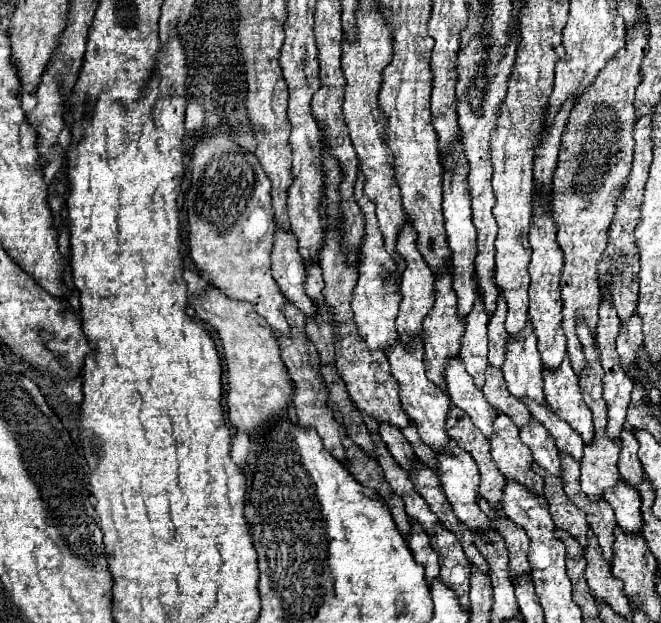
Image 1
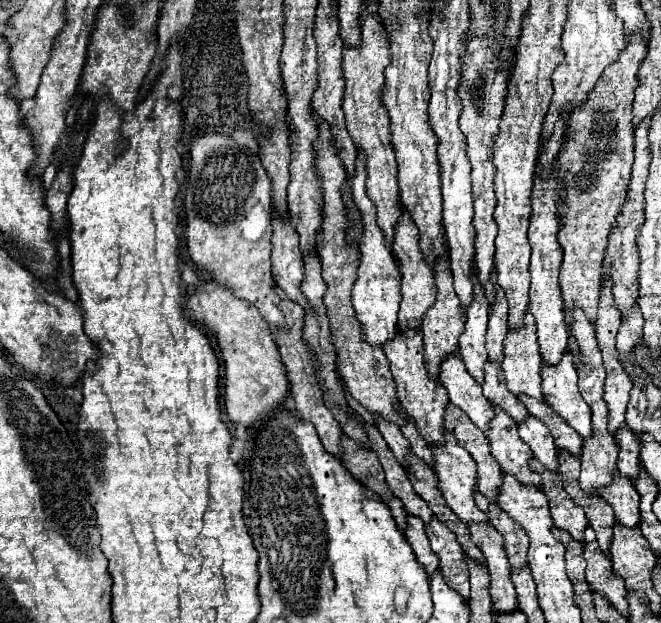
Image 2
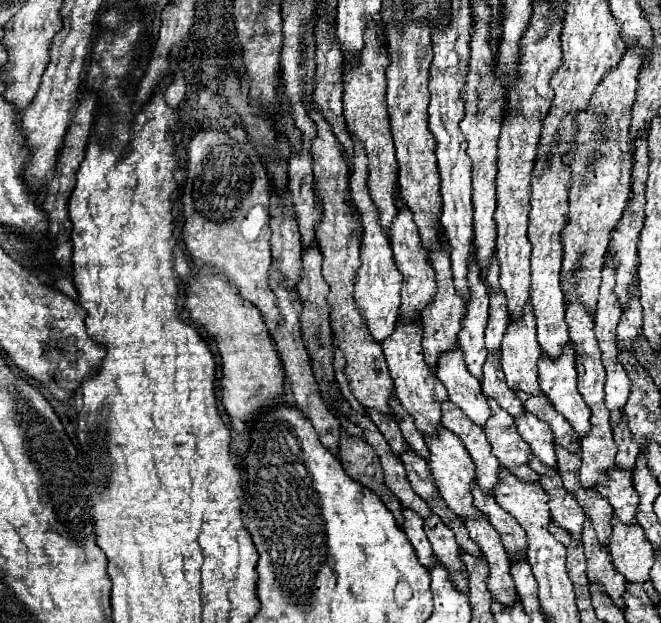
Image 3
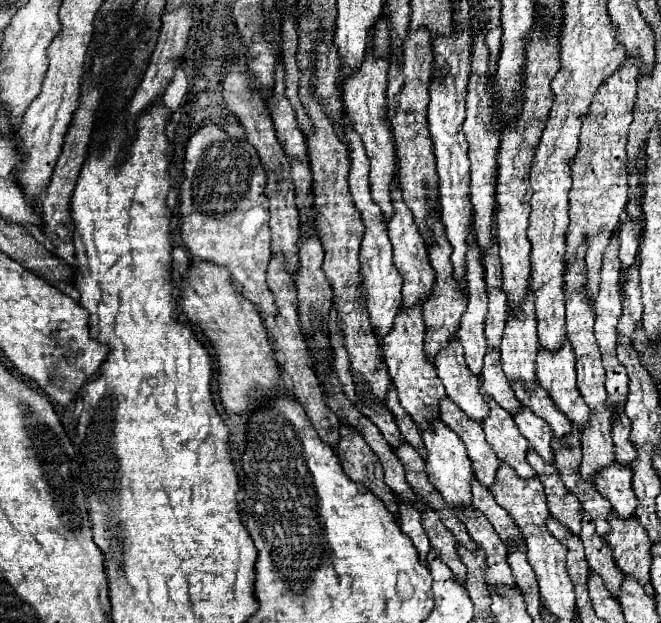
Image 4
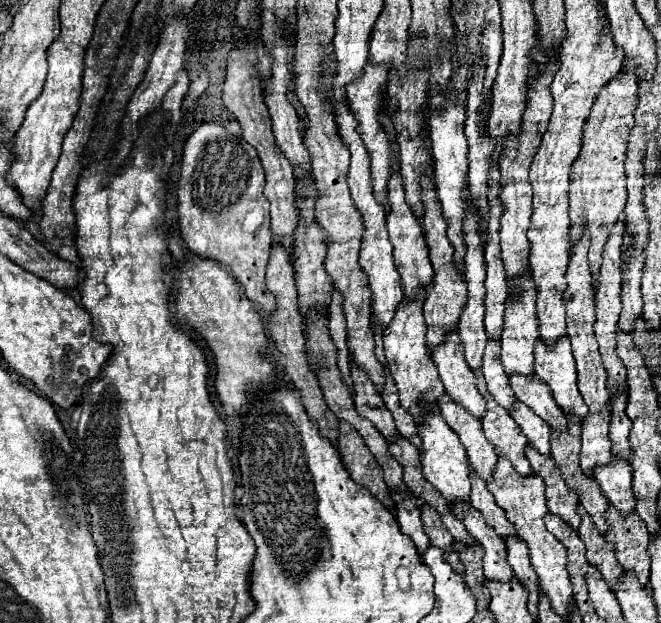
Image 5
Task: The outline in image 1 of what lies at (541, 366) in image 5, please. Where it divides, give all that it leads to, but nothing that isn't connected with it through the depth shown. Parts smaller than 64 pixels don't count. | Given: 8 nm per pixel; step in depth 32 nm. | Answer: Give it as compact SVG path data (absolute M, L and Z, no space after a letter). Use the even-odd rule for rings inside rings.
M564 358L556 372L544 370L544 394L546 402L558 418L564 418L584 440L584 444L592 444L594 426L592 412L582 400L582 392L578 386L578 376L574 374L570 360Z

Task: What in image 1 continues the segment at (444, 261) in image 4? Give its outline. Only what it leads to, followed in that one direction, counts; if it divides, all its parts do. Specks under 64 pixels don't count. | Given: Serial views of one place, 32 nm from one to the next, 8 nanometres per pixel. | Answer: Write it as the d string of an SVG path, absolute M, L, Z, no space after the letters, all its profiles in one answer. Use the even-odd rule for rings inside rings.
M440 276L436 280L436 302L432 306L432 312L428 312L428 318L424 318L424 362L426 362L426 378L432 380L438 388L442 388L446 394L446 382L444 372L448 368L448 362L458 358L462 348L462 334L464 334L464 320L456 316L456 294L452 290L452 278Z

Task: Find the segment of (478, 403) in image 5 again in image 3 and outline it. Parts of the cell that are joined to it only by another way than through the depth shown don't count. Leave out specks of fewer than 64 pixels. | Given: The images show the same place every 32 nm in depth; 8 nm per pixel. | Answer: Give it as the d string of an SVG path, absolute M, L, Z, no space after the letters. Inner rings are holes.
M460 346L452 352L444 352L436 376L446 386L450 400L462 408L474 424L484 428L492 416L492 410L482 394L480 382L466 370L464 356L460 356Z

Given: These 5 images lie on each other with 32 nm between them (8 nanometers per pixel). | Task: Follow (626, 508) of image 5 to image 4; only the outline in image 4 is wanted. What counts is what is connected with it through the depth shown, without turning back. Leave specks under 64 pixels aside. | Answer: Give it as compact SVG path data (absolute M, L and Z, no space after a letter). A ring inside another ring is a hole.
M614 462L604 468L604 472L596 478L596 490L610 500L614 512L622 520L630 520L634 516L638 498L632 488L632 470Z

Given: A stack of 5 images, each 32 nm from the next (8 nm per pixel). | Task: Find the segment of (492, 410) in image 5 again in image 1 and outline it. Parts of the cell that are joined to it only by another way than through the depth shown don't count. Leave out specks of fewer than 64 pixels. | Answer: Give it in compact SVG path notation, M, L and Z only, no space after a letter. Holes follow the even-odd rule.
M498 414L496 432L492 434L490 446L492 460L506 478L524 484L530 492L538 496L544 494L544 480L536 472L532 472L532 454L528 452L528 446L520 442L518 428L512 424L512 420L508 420L508 416Z

